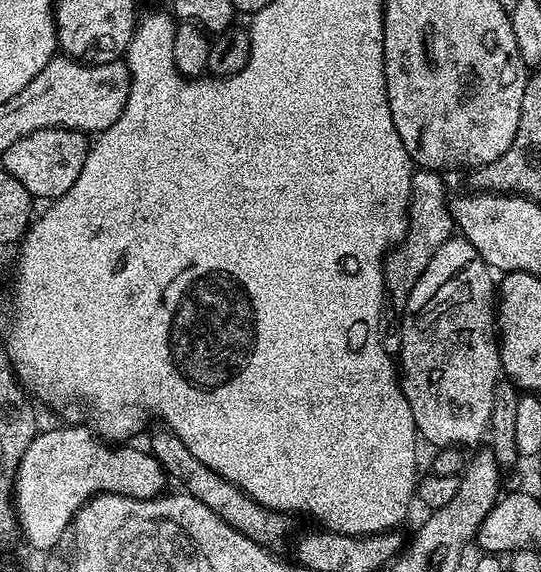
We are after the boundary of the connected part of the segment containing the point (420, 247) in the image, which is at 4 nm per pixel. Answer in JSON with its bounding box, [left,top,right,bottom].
[383,170,454,308]

